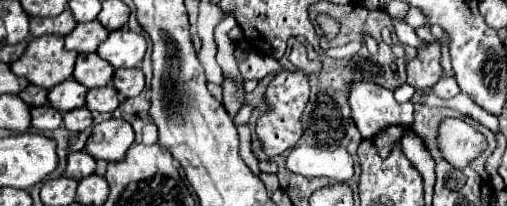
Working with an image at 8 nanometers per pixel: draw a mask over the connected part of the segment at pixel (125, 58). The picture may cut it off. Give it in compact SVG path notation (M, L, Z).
M121 28L109 32L107 40L99 44L97 54L105 58L113 68L133 68L143 60L147 42L141 34Z

